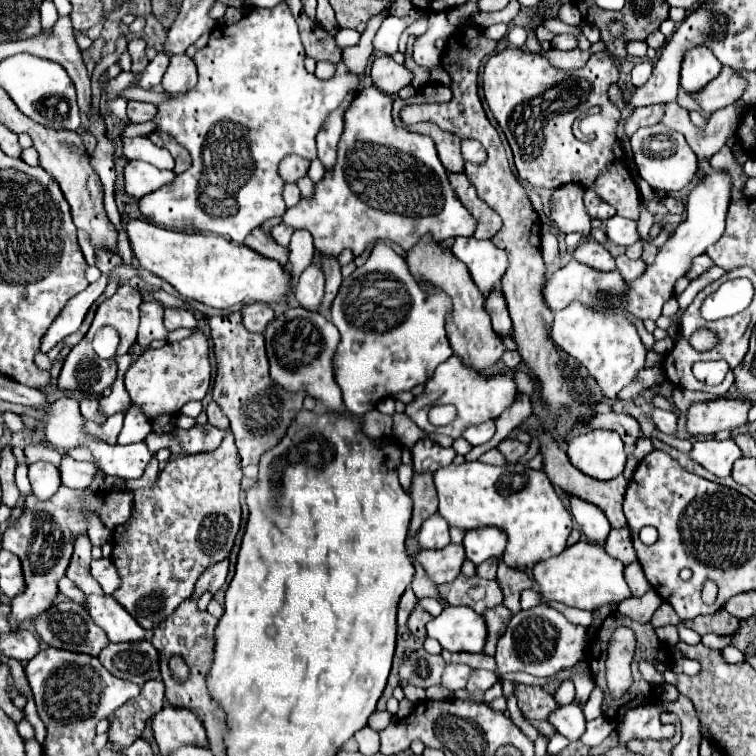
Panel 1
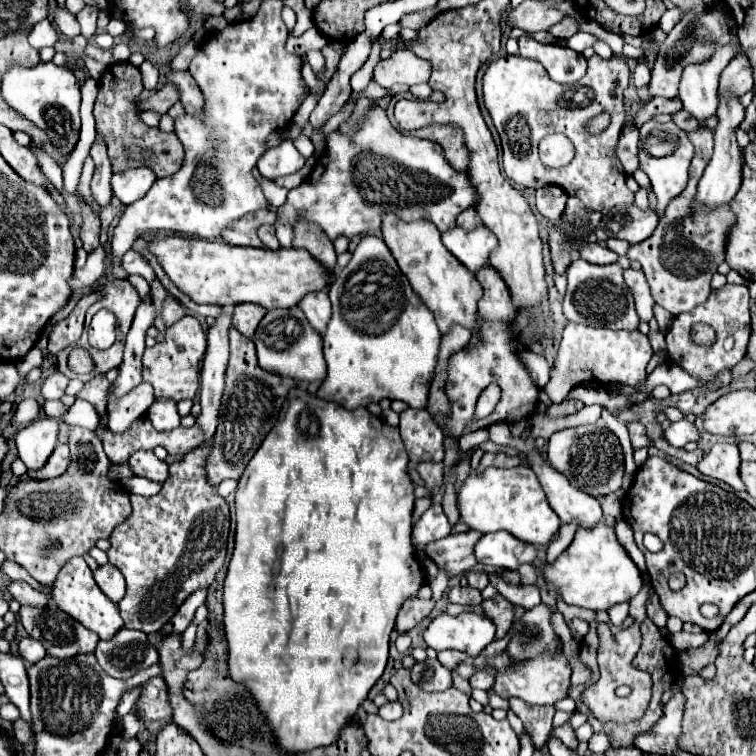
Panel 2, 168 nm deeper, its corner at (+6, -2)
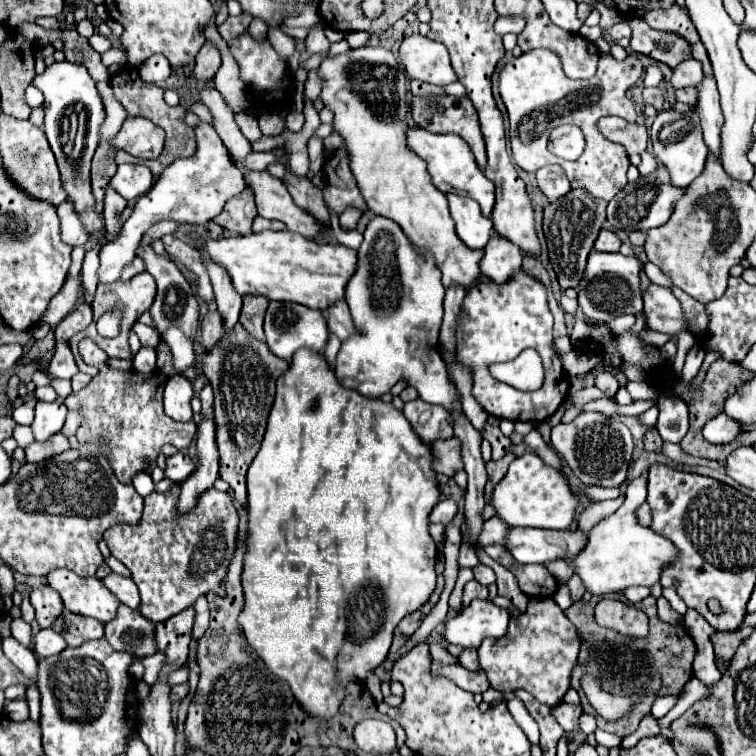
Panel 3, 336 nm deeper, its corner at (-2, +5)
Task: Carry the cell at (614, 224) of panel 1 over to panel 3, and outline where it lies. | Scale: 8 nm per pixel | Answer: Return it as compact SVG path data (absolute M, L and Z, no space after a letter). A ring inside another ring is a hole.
M658 165L654 173L650 173L648 177L640 177L636 183L628 183L608 203L608 223L612 225L612 229L624 229L628 233L660 227L672 215L672 209L680 197L682 197L682 189L676 189L674 185L670 185L668 171L662 165Z

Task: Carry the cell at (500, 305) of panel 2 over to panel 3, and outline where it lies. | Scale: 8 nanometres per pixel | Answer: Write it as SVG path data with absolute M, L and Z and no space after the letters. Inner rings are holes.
M492 235L492 241L484 249L484 259L480 261L482 275L494 283L506 283L518 267L522 267L520 249L516 249L516 245L508 245L502 237Z

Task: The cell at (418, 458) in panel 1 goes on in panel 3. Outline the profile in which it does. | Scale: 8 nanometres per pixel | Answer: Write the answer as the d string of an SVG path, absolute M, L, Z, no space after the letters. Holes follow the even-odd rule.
M410 401L404 405L404 415L410 421L416 435L426 443L452 437L452 421L448 421L448 411L440 405L430 405L426 401Z

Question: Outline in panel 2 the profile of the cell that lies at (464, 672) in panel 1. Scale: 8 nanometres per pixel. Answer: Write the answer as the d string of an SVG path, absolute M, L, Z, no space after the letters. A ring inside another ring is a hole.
M552 652L552 656L536 656L536 660L528 660L528 664L512 664L512 660L508 660L508 654L496 654L492 658L466 658L456 672L464 678L470 678L476 670L480 668L496 668L496 684L494 684L494 692L502 698L522 698L528 704L556 704L558 700L566 698L568 686L570 686L570 674L572 668L568 664L568 660L564 660L564 652Z

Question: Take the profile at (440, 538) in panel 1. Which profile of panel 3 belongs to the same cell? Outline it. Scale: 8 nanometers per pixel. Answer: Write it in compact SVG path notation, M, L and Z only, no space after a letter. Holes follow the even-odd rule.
M452 499L438 501L438 503L436 503L436 507L434 507L434 509L432 509L432 513L430 513L430 521L432 521L432 523L448 525L448 523L454 519L456 511L458 511L458 505L456 505Z

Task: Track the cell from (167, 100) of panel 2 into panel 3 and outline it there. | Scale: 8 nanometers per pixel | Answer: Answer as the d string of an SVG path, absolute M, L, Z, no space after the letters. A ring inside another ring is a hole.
M204 43L204 47L200 49L200 53L196 55L196 61L194 61L192 81L196 81L196 83L210 81L216 75L218 67L220 67L220 53L210 43Z

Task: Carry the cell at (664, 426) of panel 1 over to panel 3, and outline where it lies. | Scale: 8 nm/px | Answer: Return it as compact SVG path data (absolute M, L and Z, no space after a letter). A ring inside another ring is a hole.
M720 413L718 417L710 419L704 427L702 427L702 435L706 441L710 443L728 443L732 441L738 433L742 431L740 425L736 425L736 421L732 421L730 417L724 417L724 413Z

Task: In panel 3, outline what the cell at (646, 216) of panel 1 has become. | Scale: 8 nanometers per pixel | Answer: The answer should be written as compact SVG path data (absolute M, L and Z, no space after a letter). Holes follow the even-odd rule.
M644 151L644 153L642 153L642 163L638 165L638 171L640 171L640 175L648 175L648 173L652 173L656 167L658 167L658 163L656 163L656 157L652 157L652 153Z

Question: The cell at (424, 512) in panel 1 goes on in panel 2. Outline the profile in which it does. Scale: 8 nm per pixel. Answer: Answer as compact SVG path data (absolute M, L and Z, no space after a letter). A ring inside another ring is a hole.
M418 464L418 472L426 482L428 492L434 492L434 488L444 484L444 464Z

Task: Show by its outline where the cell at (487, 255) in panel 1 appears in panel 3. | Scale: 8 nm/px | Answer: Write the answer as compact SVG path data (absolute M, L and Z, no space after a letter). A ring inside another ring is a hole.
M448 195L448 207L462 243L470 249L484 249L494 233L494 225L492 219L480 213L480 205L468 197Z

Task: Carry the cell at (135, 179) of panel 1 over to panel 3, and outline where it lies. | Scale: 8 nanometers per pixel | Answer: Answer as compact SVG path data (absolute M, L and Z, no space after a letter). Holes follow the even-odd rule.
M140 163L138 165L118 165L118 171L110 183L126 201L134 201L142 197L146 191L150 191L154 183L154 175L148 167Z

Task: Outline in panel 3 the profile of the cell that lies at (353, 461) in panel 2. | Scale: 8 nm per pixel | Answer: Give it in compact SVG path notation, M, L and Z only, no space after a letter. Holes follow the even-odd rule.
M300 349L300 353L296 353L288 373L284 373L284 377L276 381L276 401L268 417L266 437L256 459L248 469L248 549L244 555L242 571L244 609L238 617L238 623L246 635L248 645L276 677L290 685L294 699L306 715L326 721L332 719L340 711L342 701L346 699L348 683L366 681L368 673L372 673L386 659L388 649L392 645L394 629L400 623L400 619L406 617L406 613L420 609L434 591L434 565L438 551L428 533L428 515L440 497L434 479L436 473L432 471L430 445L424 445L412 433L412 427L408 425L408 419L402 411L394 409L392 403L368 399L360 393L352 393L352 389L344 389L336 381L334 371L318 353L308 353L306 349Z

